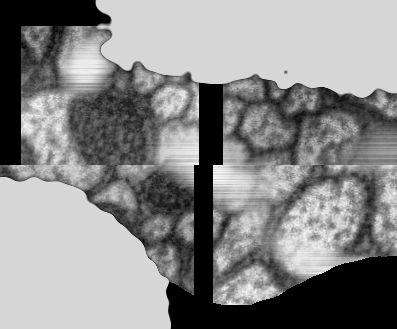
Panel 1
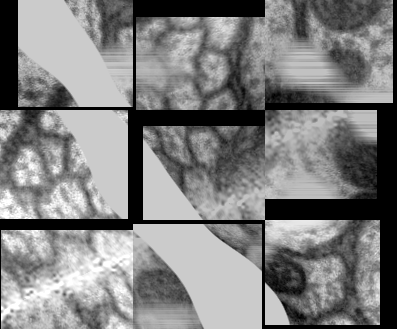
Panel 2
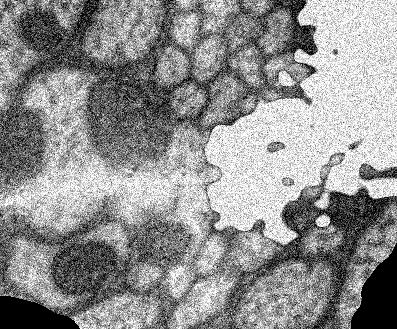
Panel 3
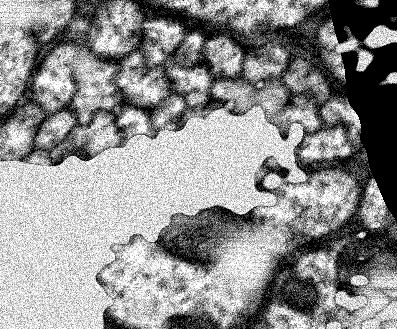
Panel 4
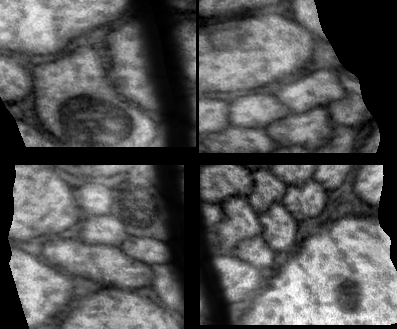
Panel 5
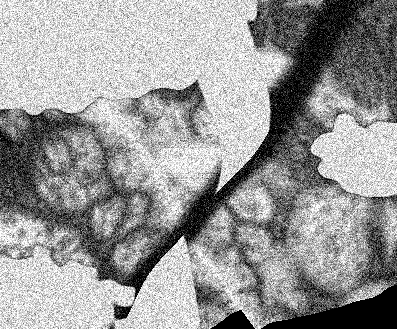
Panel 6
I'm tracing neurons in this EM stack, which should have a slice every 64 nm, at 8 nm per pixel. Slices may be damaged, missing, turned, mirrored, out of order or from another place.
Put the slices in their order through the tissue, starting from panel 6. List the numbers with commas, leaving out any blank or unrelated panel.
6, 2, 1, 3, 4, 5

